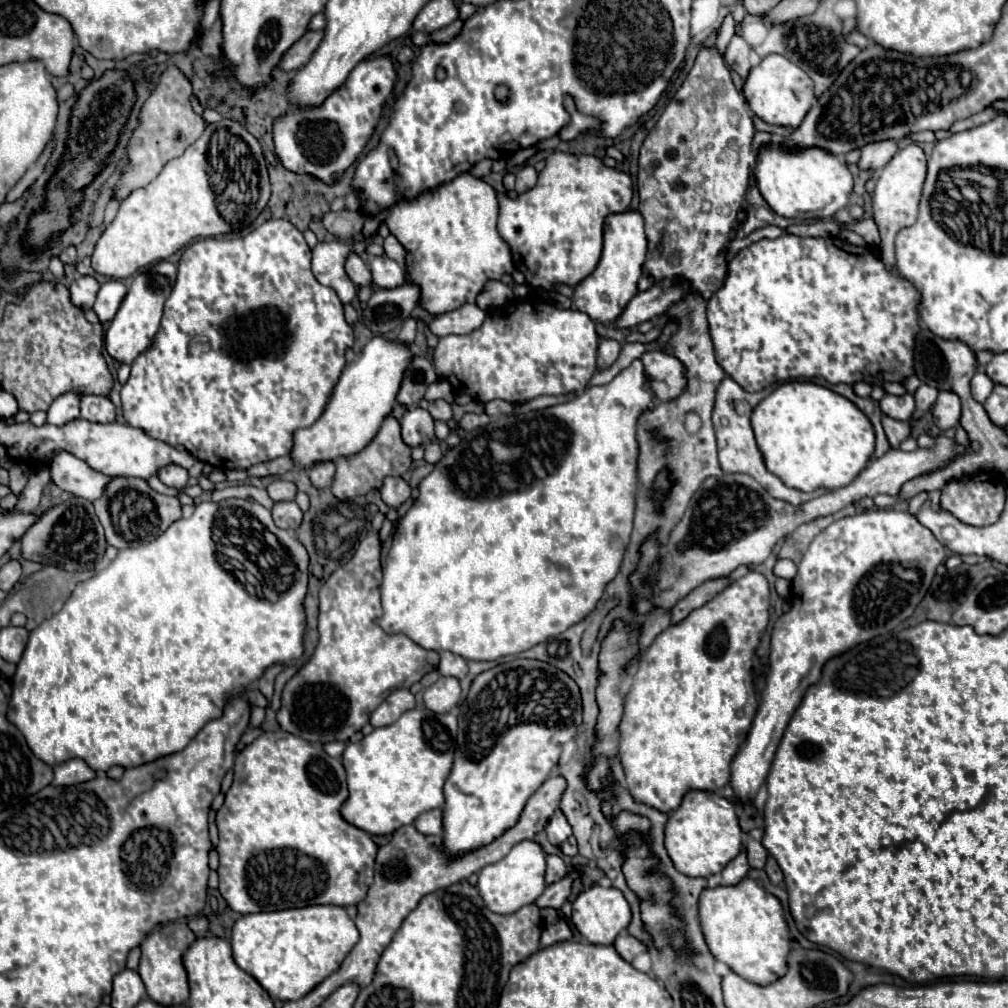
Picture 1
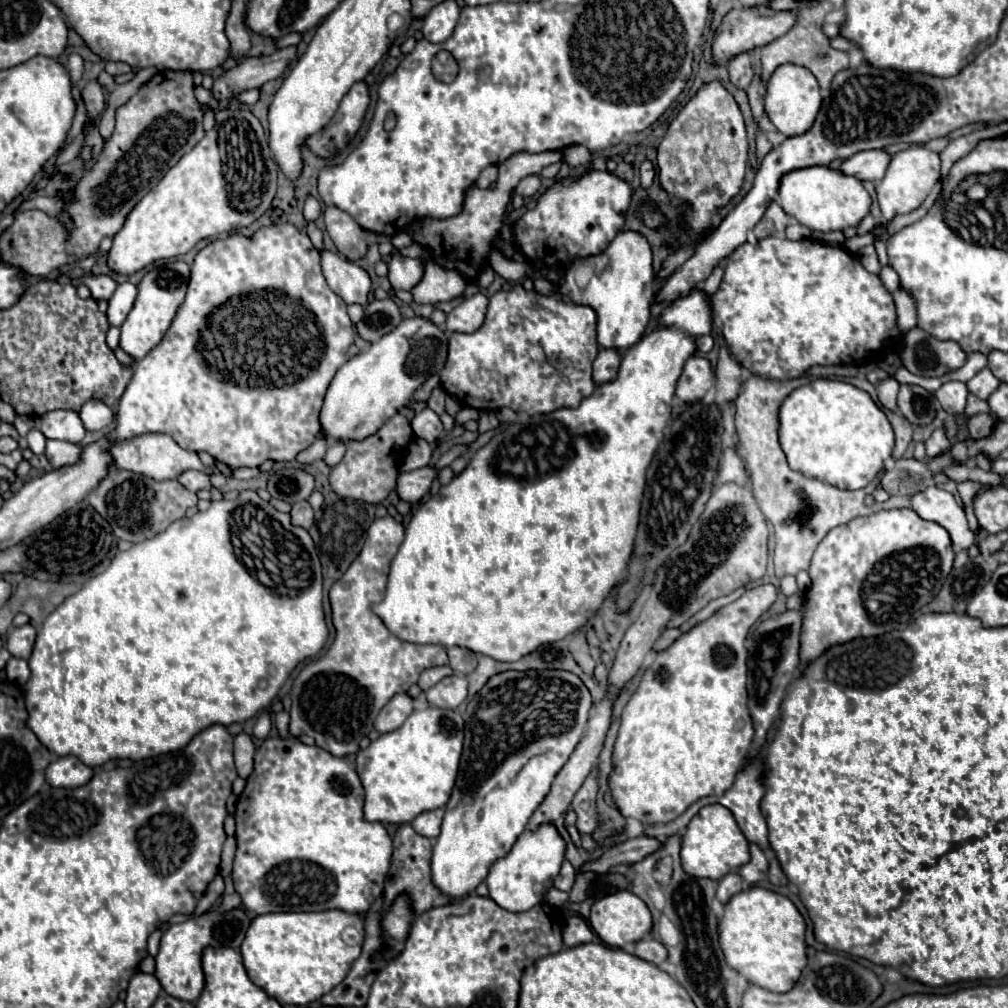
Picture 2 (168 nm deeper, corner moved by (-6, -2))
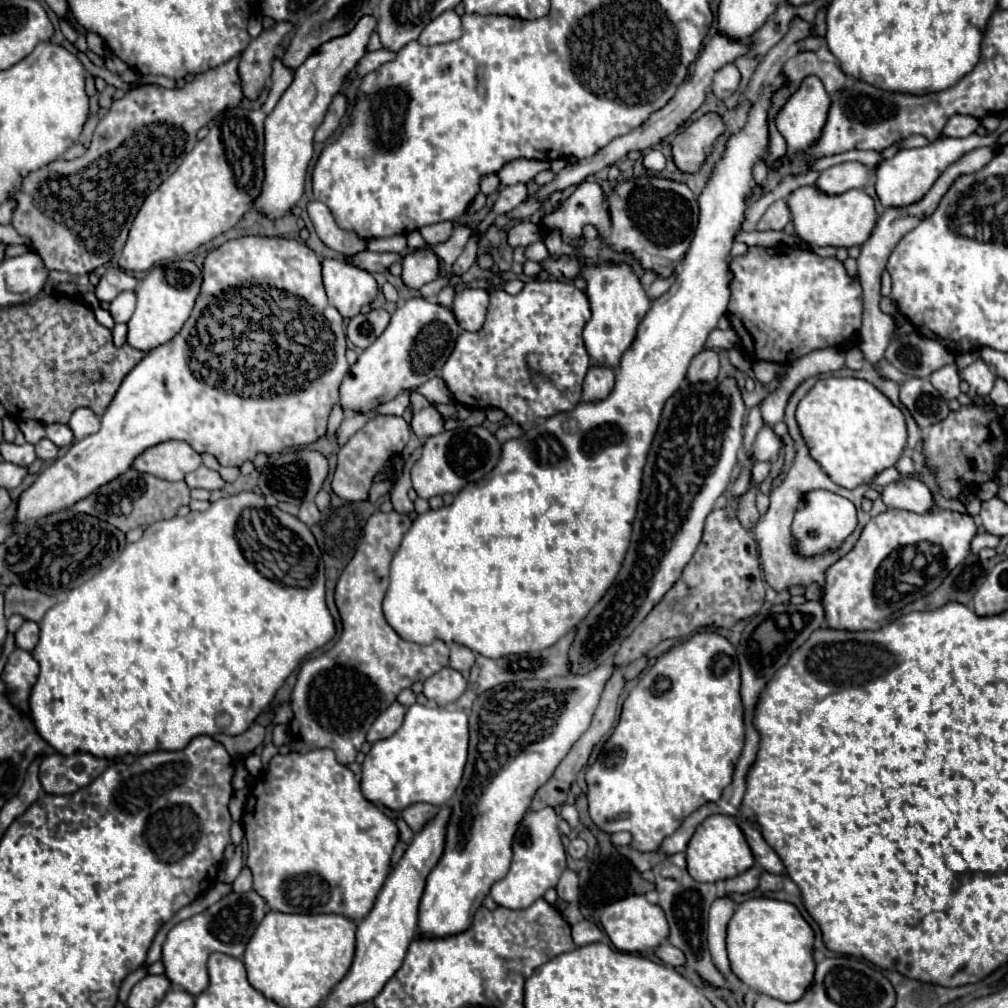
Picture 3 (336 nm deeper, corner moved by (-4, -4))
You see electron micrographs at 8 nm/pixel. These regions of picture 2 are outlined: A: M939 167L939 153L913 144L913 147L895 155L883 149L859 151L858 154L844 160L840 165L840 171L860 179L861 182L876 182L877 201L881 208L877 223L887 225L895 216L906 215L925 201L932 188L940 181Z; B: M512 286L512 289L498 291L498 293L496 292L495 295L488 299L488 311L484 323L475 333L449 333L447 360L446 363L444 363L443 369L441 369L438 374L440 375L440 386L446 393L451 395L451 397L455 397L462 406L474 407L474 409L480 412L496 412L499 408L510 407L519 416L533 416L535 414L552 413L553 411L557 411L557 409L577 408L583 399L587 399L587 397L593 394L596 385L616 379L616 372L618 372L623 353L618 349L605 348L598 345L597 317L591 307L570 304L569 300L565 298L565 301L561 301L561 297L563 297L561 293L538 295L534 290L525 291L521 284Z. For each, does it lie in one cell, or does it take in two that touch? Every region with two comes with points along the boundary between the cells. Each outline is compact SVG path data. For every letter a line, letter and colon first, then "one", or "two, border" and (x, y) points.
A: two, border (892, 155), (884, 174), (876, 182)
B: two, border (600, 347), (591, 366), (592, 380), (596, 384)

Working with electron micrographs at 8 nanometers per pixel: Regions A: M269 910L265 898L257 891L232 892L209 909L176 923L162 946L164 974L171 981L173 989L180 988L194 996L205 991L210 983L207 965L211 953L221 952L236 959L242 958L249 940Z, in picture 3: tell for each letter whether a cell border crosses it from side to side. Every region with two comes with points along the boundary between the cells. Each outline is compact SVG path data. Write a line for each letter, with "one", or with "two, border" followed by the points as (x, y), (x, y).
A: one

